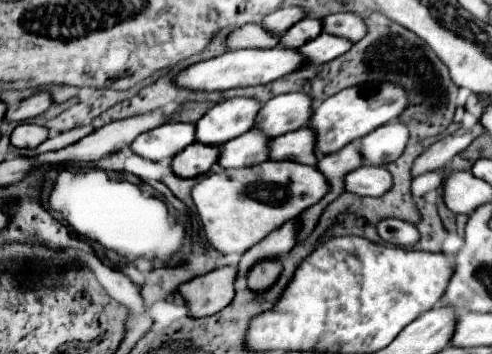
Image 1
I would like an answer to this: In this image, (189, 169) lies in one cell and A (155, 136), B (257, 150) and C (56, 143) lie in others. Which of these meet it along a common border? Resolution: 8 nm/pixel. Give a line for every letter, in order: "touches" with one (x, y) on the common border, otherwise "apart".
A: touches (184, 148)
B: touches (218, 156)
C: apart

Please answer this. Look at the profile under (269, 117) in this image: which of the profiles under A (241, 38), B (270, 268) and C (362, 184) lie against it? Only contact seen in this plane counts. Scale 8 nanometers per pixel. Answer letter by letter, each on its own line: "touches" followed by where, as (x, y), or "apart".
A: apart
B: apart
C: apart

